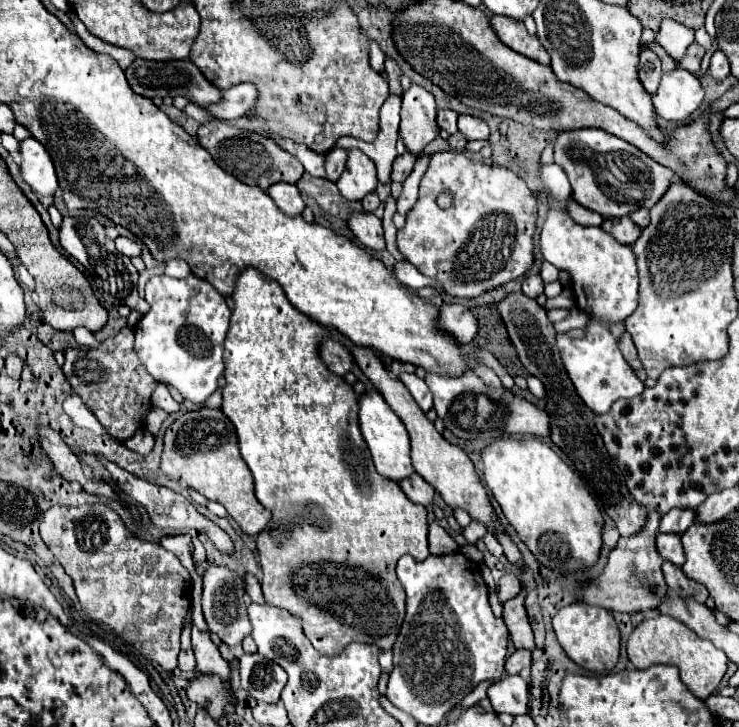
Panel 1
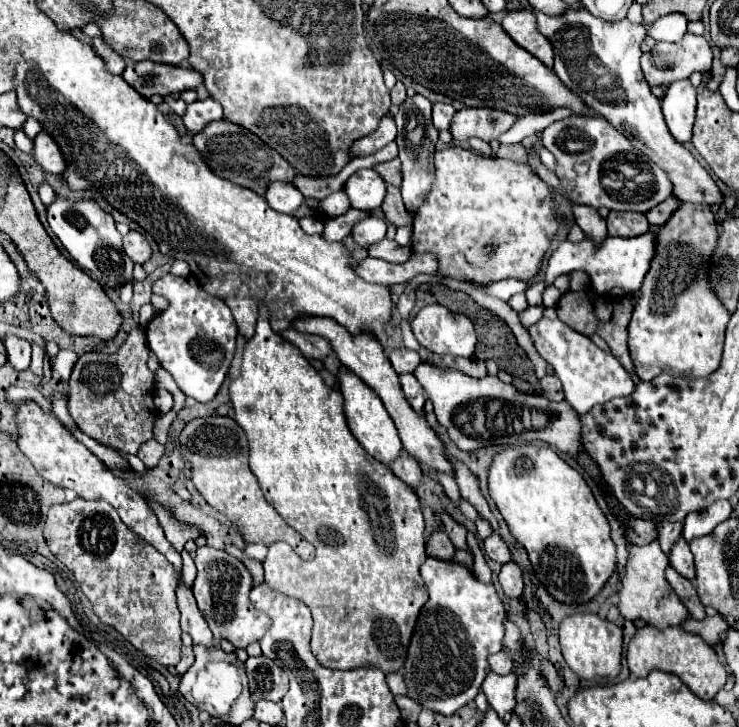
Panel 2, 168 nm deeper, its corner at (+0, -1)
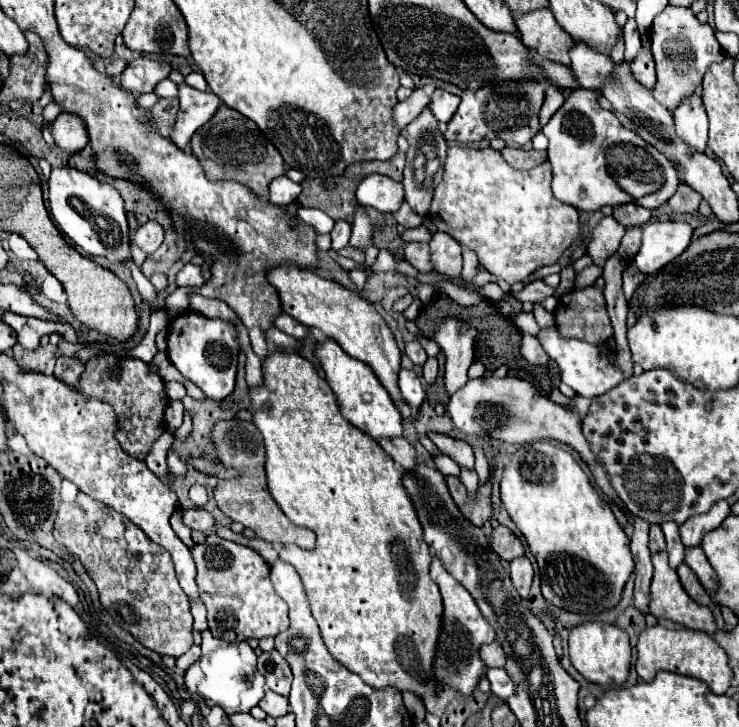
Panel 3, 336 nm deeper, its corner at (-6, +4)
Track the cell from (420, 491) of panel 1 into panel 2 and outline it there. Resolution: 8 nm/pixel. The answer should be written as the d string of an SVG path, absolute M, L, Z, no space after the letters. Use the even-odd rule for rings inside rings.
M401 452L401 456L391 464L391 472L413 490L417 490L423 480L421 466L417 466L417 462L407 452Z

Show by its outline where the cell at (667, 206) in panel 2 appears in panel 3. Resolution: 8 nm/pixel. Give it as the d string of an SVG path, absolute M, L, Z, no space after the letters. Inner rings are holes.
M679 183L679 189L677 189L675 197L671 197L671 201L667 201L667 203L677 213L695 213L699 209L701 197L687 183Z

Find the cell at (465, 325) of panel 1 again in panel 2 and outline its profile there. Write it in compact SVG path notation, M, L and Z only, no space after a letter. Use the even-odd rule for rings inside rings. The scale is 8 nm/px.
M425 306L411 322L419 344L435 354L473 356L477 334L473 322L445 306Z

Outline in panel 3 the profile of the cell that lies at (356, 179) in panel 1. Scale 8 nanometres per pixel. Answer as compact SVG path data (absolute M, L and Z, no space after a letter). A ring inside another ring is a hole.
M369 175L361 181L357 189L357 199L361 205L375 207L381 213L395 213L403 203L403 185L385 177L385 175Z

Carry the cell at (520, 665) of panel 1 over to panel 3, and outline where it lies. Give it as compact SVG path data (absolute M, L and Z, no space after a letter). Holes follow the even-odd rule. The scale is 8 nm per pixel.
M493 641L489 645L481 645L479 657L485 665L491 665L491 667L503 667L505 665L505 653L503 653L503 647L499 645L499 641Z

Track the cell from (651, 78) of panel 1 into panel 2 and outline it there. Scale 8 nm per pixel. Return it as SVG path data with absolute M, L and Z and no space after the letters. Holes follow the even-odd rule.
M687 32L681 42L657 42L651 52L643 54L641 68L649 86L669 86L675 80L689 78L693 72L707 72L711 58L707 40Z

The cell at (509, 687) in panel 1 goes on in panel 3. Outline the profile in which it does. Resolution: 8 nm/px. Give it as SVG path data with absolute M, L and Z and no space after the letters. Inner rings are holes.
M489 669L487 679L491 681L491 691L497 697L501 697L503 701L507 701L507 697L511 697L515 693L515 685L505 669Z

